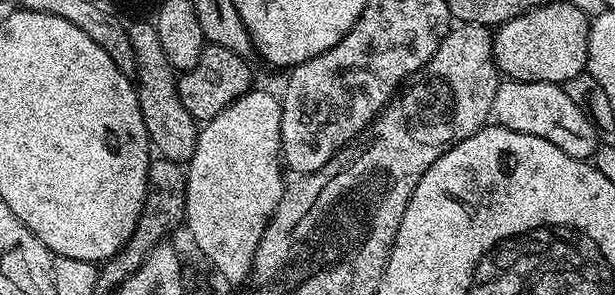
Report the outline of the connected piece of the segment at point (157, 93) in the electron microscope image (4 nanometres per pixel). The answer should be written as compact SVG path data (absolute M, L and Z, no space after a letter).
M151 20L130 23L127 26L127 35L129 44L133 44L135 57L133 81L139 92L141 116L145 120L150 145L158 157L186 164L190 162L195 151L200 127L195 118L189 116L189 112L185 112L185 104L181 104L177 71L173 68L173 64L169 64L165 48L161 48L161 36L157 36L157 28Z

